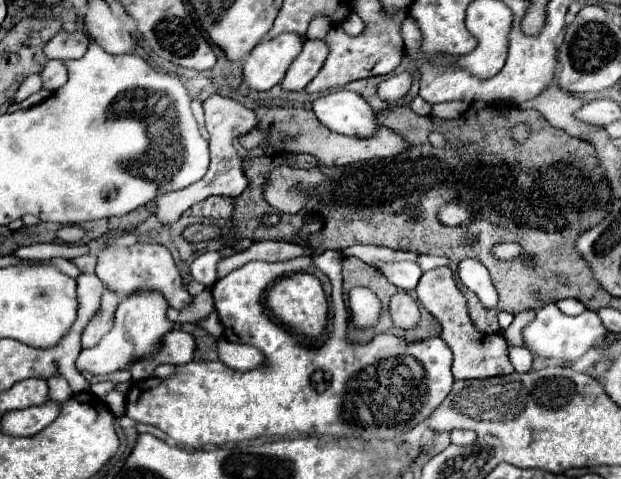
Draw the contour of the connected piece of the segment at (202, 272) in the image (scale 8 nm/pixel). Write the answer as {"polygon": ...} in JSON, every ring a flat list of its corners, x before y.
{"polygon":[[209,250,205,254,201,254,199,258,195,258,195,262,189,266,189,272,193,276,193,280,210,288,217,280,217,262,221,260,221,252,219,250]]}

